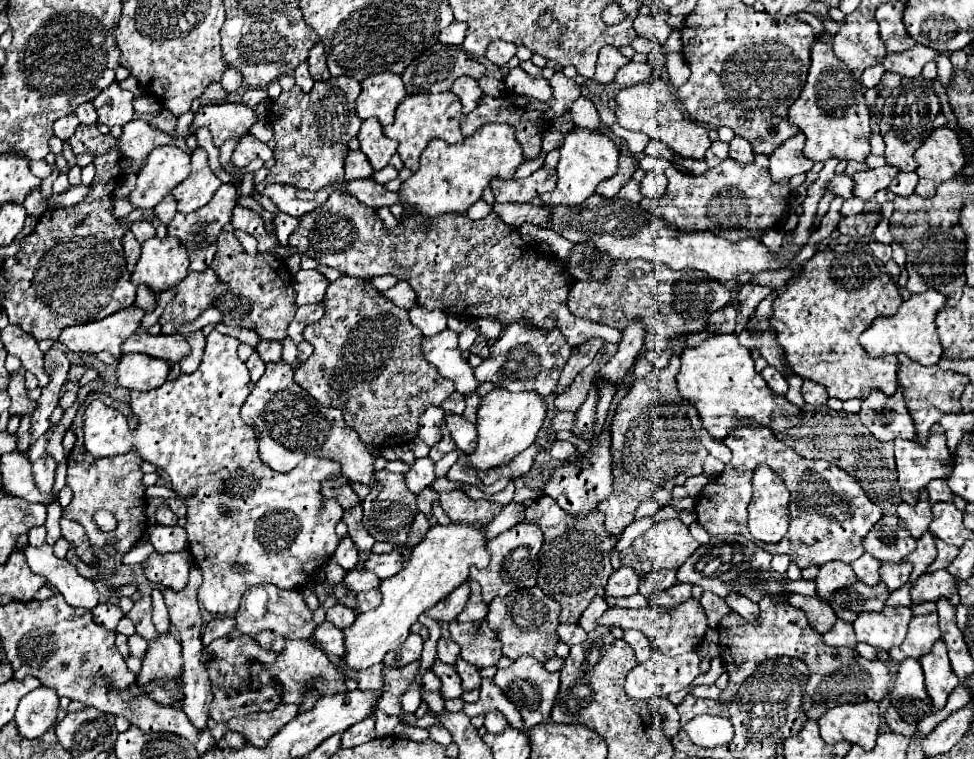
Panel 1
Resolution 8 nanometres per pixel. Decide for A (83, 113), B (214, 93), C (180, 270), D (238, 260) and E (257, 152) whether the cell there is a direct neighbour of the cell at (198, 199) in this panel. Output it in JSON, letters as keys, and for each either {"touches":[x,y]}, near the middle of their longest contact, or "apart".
{"A":"apart","B":"apart","C":"apart","D":"apart","E":"apart"}

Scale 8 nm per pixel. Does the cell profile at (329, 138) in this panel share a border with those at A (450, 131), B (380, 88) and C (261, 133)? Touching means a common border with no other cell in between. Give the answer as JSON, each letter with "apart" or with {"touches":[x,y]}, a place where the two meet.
{"A":"apart","B":{"touches":[355,102]},"C":{"touches":[270,126]}}

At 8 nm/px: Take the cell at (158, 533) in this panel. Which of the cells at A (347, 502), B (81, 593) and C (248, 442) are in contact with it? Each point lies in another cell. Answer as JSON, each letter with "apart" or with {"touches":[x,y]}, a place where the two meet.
{"A":"apart","B":"apart","C":{"touches":[186,537]}}

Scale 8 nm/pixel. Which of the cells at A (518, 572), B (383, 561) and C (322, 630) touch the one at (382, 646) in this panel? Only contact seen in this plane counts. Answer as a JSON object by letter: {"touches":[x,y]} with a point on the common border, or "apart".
{"A":{"touches":[481,567]},"B":{"touches":[400,569]},"C":{"touches":[343,643]}}

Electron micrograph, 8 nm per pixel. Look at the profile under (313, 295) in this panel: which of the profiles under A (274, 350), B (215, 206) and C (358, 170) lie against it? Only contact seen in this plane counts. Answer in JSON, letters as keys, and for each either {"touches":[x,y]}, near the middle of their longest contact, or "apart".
{"A":"apart","B":"apart","C":"apart"}

